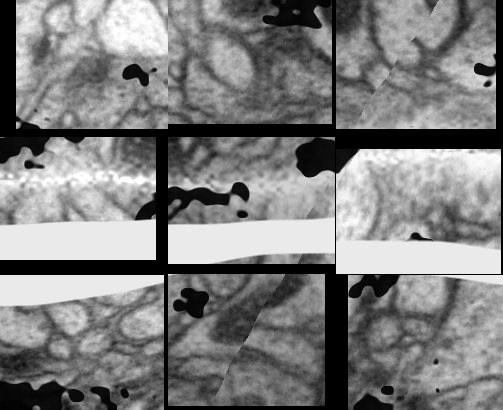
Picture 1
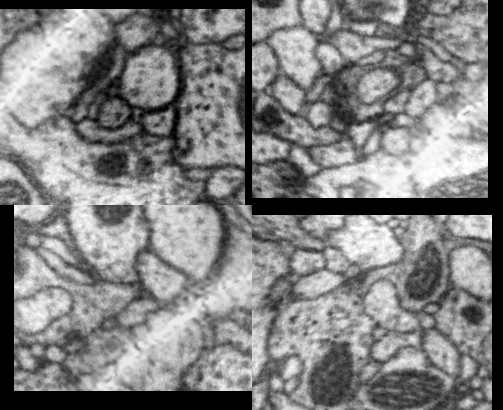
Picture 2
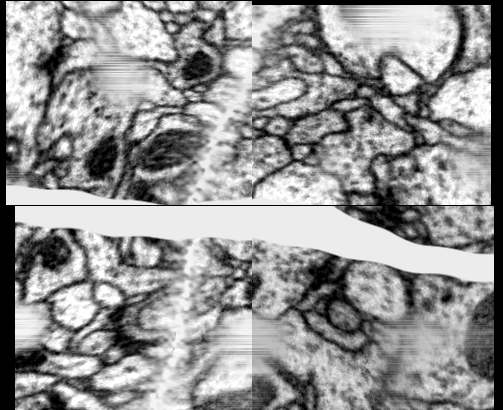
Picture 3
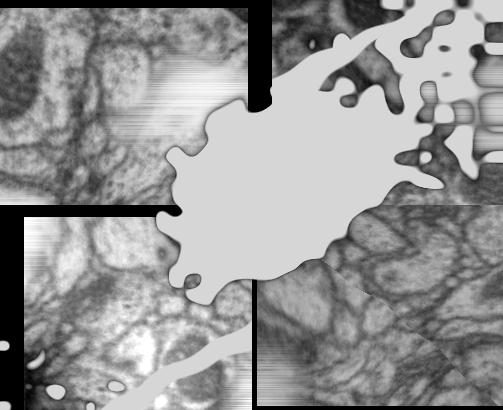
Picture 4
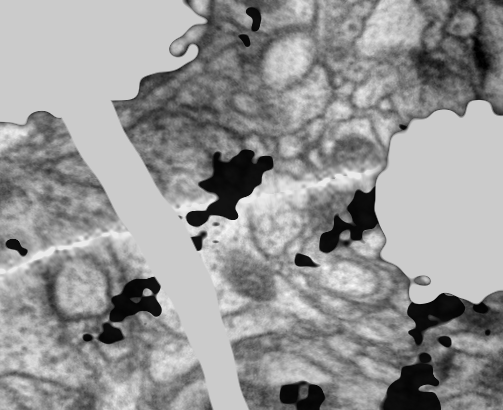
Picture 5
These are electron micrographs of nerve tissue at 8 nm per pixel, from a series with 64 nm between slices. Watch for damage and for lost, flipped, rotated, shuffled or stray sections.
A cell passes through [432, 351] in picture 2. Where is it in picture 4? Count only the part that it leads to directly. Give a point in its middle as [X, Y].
[202, 310]

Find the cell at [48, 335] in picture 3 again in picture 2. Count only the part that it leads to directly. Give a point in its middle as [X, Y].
[292, 99]

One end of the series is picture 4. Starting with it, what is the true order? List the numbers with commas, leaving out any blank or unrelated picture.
4, 1, 5, 3, 2

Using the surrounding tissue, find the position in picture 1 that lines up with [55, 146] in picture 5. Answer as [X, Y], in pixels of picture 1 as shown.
[413, 81]

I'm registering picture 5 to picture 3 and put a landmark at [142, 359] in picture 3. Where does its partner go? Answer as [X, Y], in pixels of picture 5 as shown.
[370, 323]

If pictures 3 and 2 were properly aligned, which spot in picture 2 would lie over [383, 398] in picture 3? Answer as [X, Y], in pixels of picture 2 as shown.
[152, 182]

